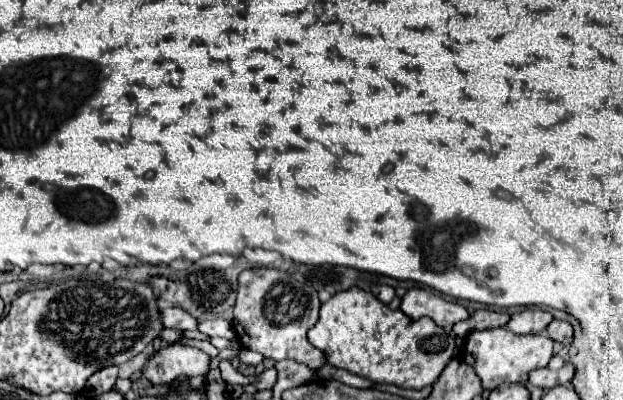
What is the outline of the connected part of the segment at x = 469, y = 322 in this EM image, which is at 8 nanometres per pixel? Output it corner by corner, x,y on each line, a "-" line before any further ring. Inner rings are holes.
477,310
475,314
471,314
467,320
457,322
453,326
453,334
459,338
465,338
469,332
473,330
487,330
487,328
501,328
509,322
509,314
507,312
493,312
493,310

